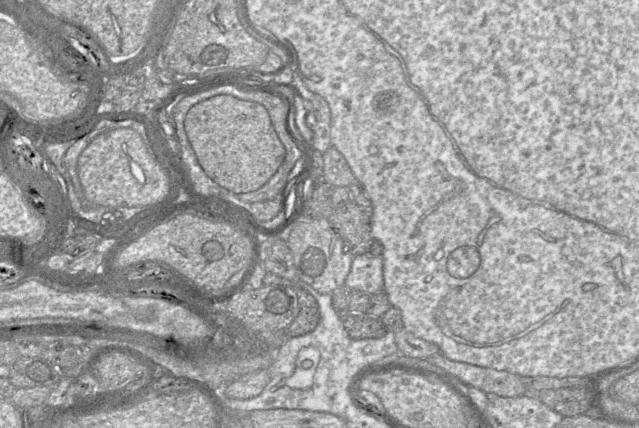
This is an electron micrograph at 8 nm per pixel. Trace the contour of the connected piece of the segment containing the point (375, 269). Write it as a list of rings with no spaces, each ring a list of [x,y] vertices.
[[[369,253],[354,256],[345,286],[368,295],[384,292],[382,256]]]

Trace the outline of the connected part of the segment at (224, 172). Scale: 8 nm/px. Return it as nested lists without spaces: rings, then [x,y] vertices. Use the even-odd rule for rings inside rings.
[[[216,95],[193,105],[185,116],[184,128],[208,177],[233,193],[260,189],[277,172],[286,156],[266,108],[231,95]]]

